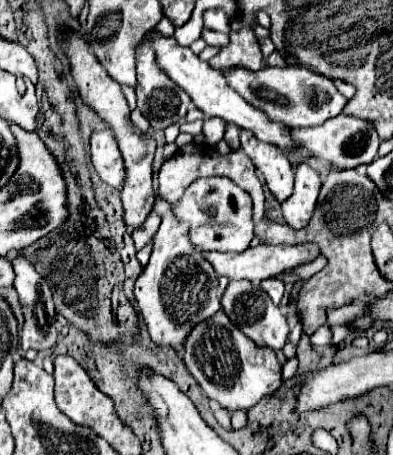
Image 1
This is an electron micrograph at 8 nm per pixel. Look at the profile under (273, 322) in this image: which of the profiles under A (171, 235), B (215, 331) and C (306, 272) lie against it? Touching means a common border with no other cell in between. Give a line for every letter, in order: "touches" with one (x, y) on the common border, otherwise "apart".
A: touches (220, 301)
B: touches (244, 333)
C: apart

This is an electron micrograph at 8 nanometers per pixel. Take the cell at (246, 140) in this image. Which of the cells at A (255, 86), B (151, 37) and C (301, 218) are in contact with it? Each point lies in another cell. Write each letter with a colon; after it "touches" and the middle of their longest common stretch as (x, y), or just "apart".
A: apart
B: touches (263, 141)
C: touches (292, 187)

